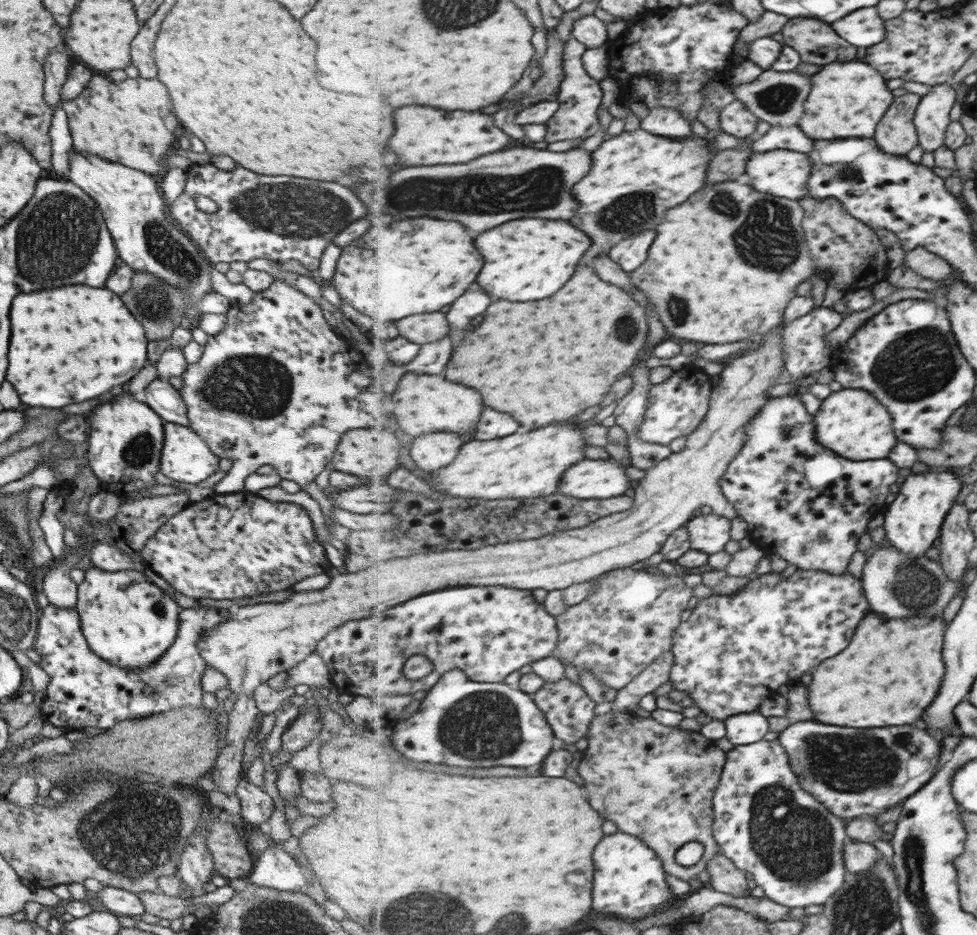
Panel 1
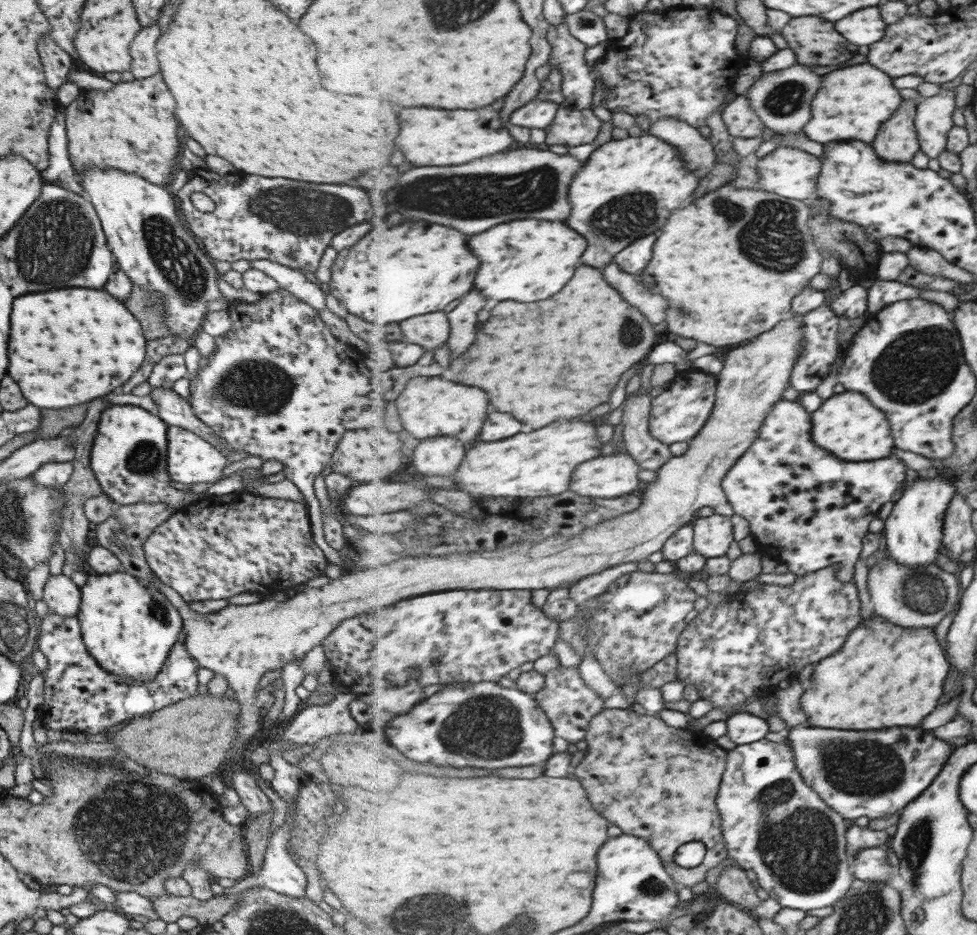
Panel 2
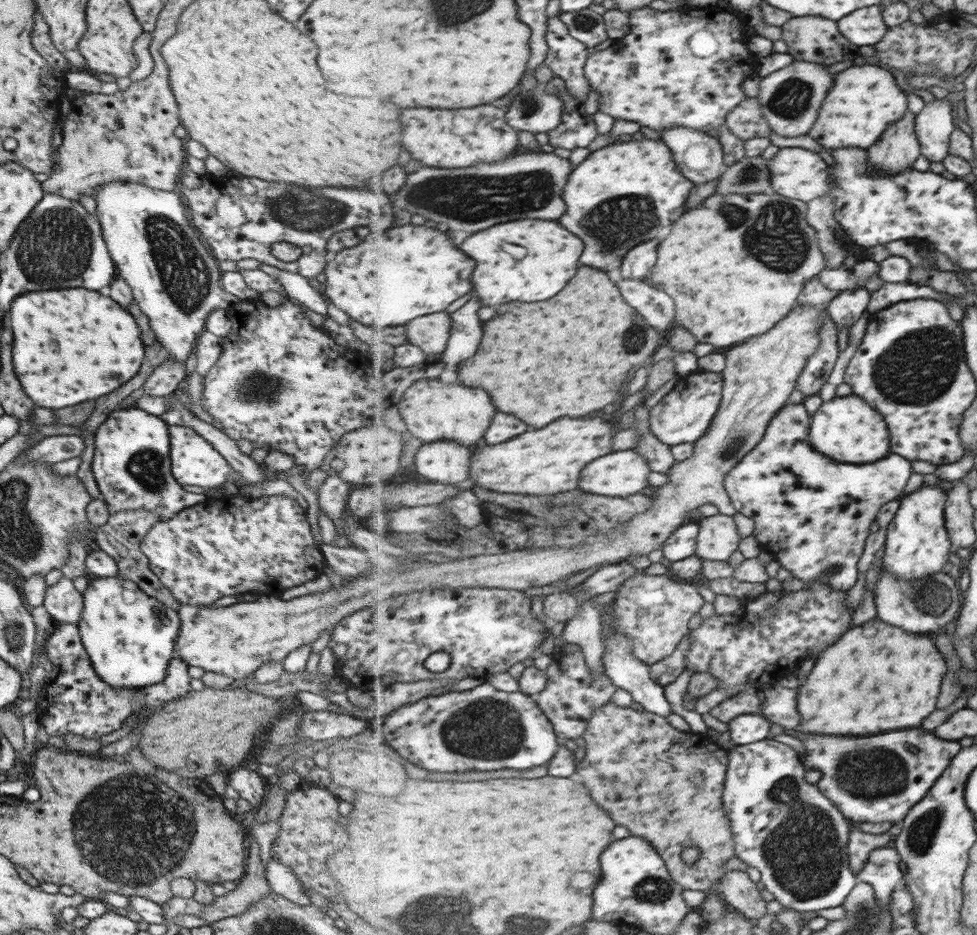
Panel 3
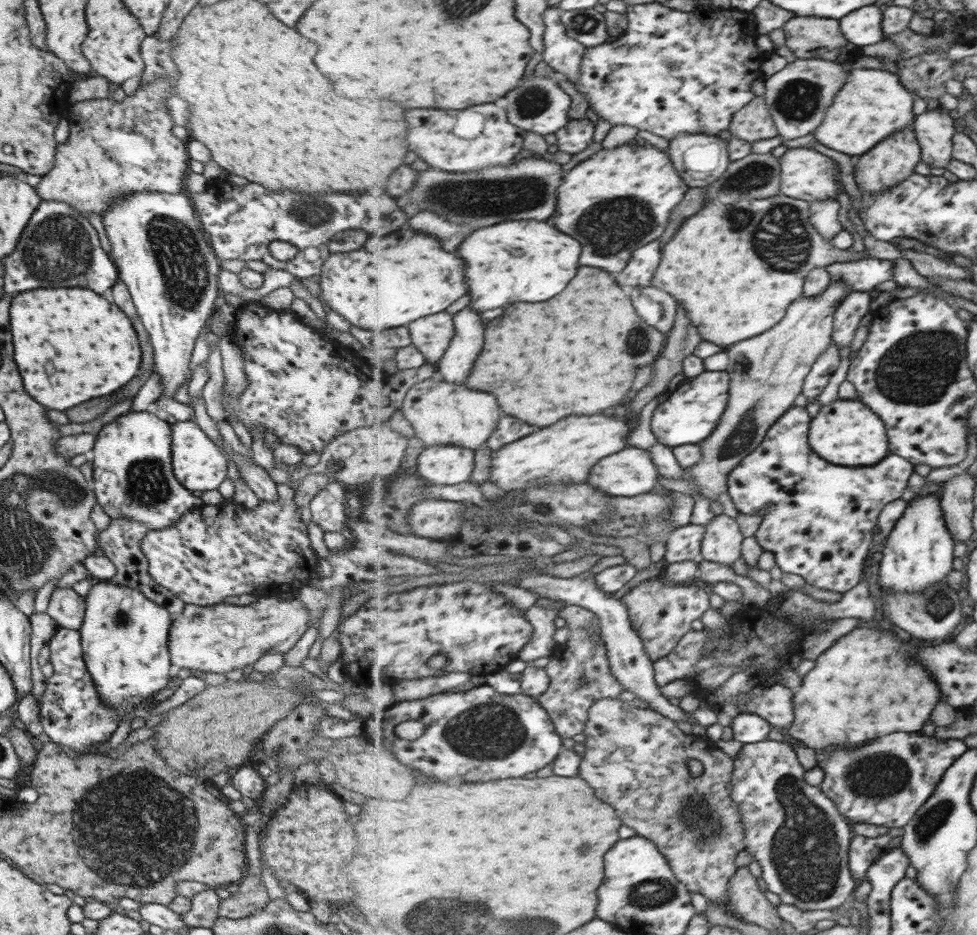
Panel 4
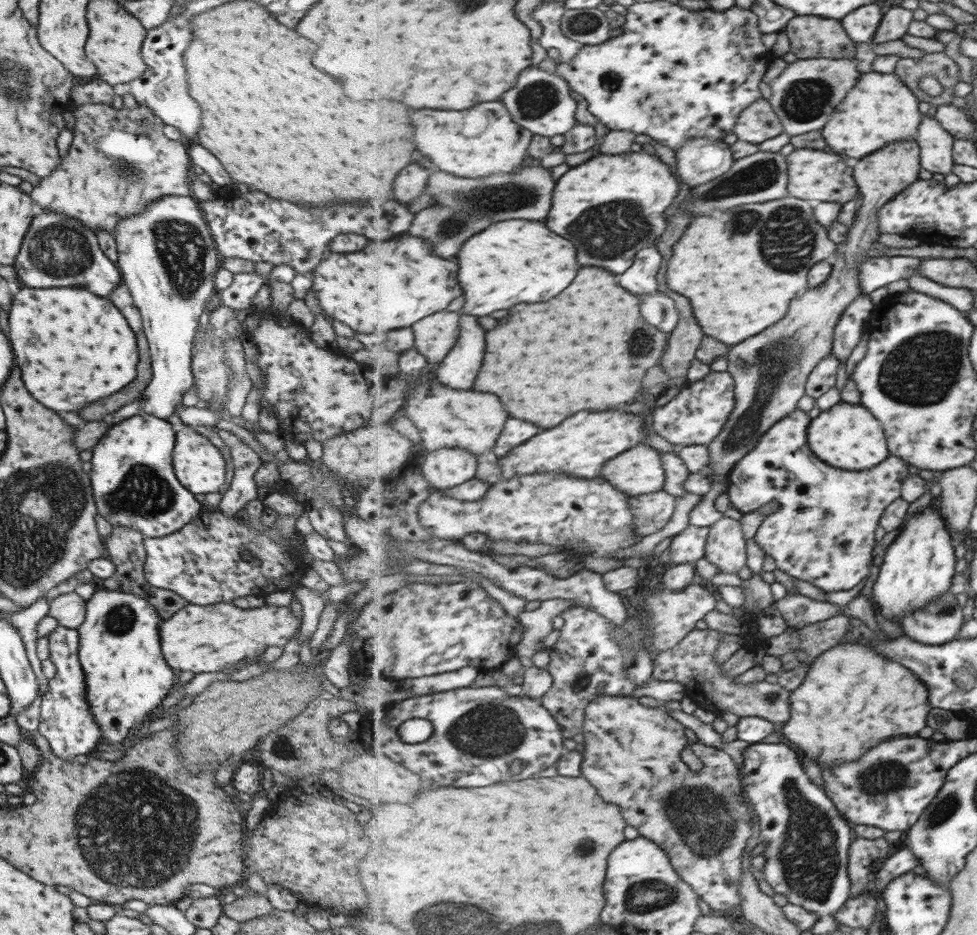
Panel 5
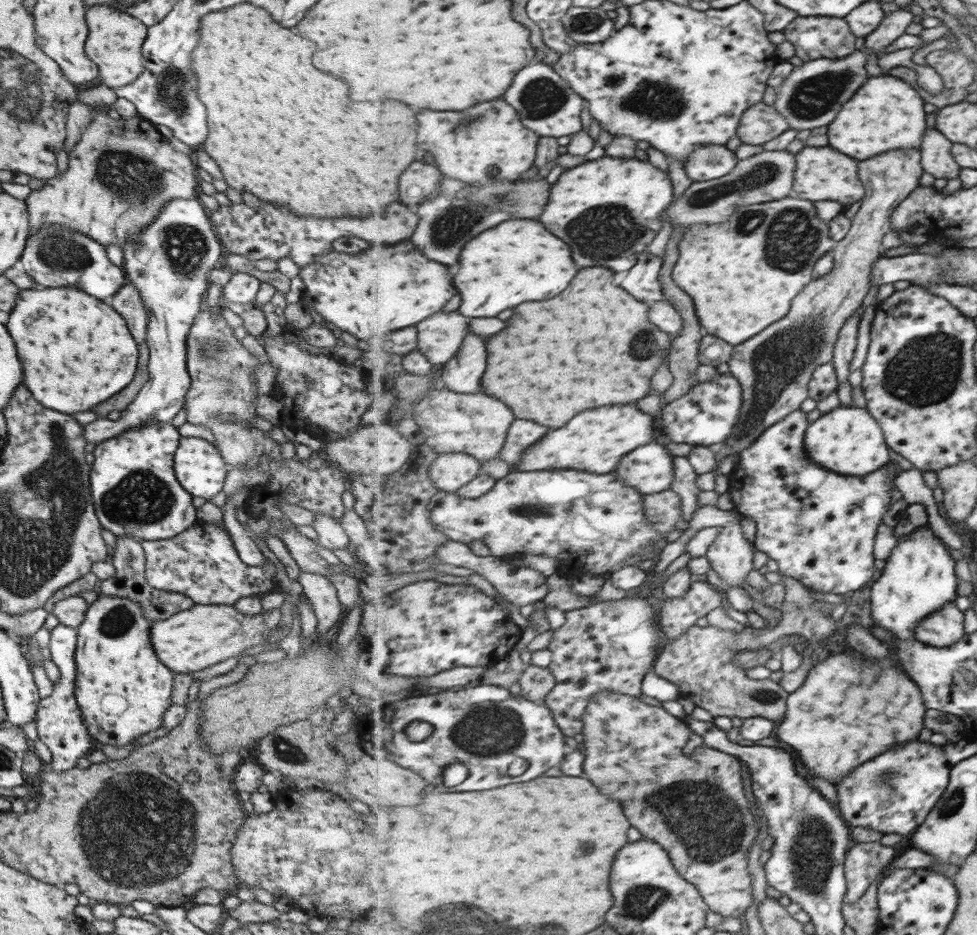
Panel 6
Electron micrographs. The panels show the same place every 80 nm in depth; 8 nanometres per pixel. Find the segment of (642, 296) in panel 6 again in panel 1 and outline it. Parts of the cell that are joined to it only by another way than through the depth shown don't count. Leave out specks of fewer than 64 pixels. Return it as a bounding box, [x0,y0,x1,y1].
[608,230,657,274]

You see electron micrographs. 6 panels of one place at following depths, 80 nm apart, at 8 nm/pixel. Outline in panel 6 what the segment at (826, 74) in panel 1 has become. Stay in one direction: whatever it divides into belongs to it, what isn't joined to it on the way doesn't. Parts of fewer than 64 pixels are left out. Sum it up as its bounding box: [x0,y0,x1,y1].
[828,74,928,162]

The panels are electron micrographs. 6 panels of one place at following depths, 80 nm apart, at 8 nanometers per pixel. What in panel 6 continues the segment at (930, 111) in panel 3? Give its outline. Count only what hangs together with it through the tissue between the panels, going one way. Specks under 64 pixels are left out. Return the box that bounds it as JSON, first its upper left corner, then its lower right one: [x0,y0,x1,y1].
[922,127,961,179]

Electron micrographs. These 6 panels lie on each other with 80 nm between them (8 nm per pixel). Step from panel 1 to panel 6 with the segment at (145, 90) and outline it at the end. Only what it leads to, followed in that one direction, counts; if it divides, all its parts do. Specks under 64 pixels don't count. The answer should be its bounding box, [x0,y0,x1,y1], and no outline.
[25,111,199,246]

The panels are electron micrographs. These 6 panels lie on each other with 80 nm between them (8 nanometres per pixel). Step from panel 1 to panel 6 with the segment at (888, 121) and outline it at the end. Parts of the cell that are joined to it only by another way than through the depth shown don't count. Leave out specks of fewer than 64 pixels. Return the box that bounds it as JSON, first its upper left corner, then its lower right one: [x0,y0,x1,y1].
[724,149,926,458]

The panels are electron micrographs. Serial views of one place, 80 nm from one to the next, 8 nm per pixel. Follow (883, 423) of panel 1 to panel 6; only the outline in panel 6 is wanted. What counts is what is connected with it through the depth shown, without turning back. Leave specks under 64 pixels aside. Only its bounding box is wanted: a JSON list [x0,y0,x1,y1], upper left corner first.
[805,407,891,476]

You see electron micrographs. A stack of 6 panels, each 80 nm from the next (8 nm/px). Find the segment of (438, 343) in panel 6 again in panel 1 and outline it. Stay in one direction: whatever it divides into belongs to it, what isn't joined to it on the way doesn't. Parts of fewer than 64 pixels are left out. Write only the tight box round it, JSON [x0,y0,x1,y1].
[392,312,449,345]

